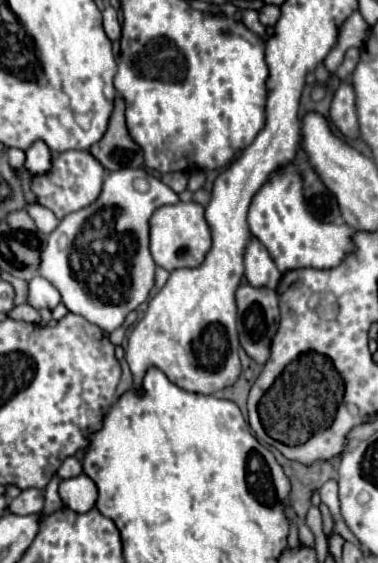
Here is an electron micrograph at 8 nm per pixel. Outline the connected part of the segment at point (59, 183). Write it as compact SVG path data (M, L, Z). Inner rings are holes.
M66 151L54 157L50 173L34 177L32 191L38 195L40 205L48 207L58 219L62 219L64 215L90 205L102 191L102 181L104 181L104 167L88 151Z

